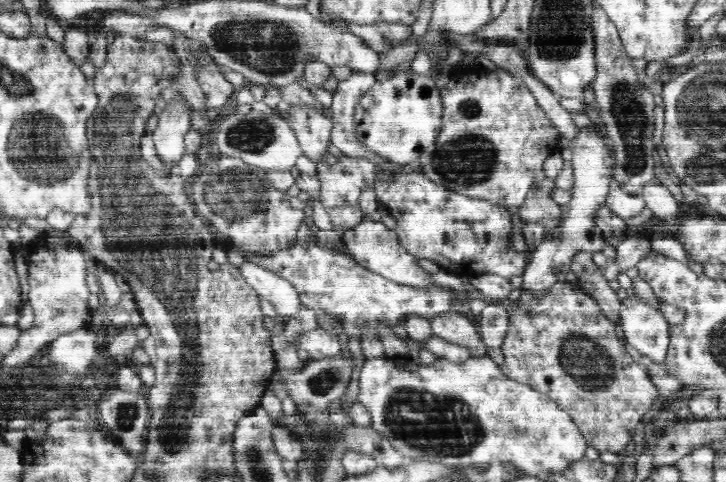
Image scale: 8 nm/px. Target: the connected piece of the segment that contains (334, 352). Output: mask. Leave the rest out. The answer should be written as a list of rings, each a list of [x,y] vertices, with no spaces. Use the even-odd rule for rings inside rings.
[[[319,326],[317,329],[300,333],[297,346],[308,352],[309,361],[320,360],[324,356],[338,356],[341,352],[338,336],[326,333]]]

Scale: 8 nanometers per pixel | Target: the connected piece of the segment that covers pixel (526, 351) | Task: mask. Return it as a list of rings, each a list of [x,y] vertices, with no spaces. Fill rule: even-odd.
[[[564,282],[564,284],[560,284],[560,286],[558,286],[558,292],[560,292],[562,296],[548,296],[548,298],[542,300],[542,304],[540,304],[540,308],[552,310],[552,312],[532,312],[532,314],[526,314],[526,312],[512,312],[508,310],[508,334],[504,337],[503,343],[501,344],[505,361],[499,367],[508,377],[511,377],[512,380],[518,380],[523,384],[531,385],[532,388],[538,389],[546,396],[550,396],[551,399],[560,406],[560,409],[572,417],[572,420],[577,424],[584,438],[586,438],[588,446],[593,446],[599,453],[613,452],[620,454],[622,450],[631,447],[634,430],[636,430],[636,426],[638,426],[638,422],[640,422],[642,417],[651,410],[653,403],[659,396],[658,389],[656,389],[656,386],[652,383],[652,379],[648,375],[647,370],[640,368],[638,363],[626,352],[624,345],[622,345],[620,339],[618,339],[618,336],[614,332],[615,324],[605,316],[602,316],[603,312],[595,297],[572,296],[572,294],[574,294],[574,288],[570,286],[570,283],[566,284],[566,282]],[[534,314],[542,316],[542,320],[540,320],[540,322],[542,322],[542,324],[540,324],[542,328],[534,328],[534,326],[538,326],[538,320],[536,320],[536,324],[530,324],[530,316],[534,316]]]

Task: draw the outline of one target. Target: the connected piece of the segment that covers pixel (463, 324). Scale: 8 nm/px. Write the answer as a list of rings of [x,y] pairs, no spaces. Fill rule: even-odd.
[[[445,311],[430,318],[430,325],[435,336],[468,348],[472,357],[487,355],[486,343],[471,317]]]

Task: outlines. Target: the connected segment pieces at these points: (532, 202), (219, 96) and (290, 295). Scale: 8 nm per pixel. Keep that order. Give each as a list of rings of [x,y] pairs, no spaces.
[[[533,187],[525,204],[518,210],[520,218],[526,222],[537,222],[545,226],[546,232],[554,230],[562,222],[564,208],[558,206],[550,195],[540,187]]]
[[[202,62],[202,67],[195,72],[200,88],[206,92],[203,104],[207,110],[220,110],[228,102],[230,95],[238,89],[222,76],[215,65]]]
[[[245,260],[239,270],[257,295],[268,304],[272,304],[275,314],[290,320],[296,318],[300,312],[301,300],[290,282],[266,269],[248,263],[248,260]]]

